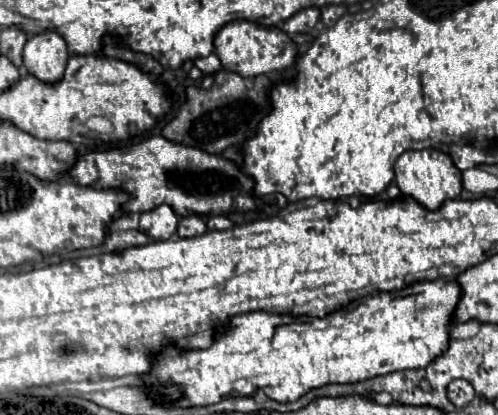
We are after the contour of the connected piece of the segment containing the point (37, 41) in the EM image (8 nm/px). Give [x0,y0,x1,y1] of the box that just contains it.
[24,31,66,83]

